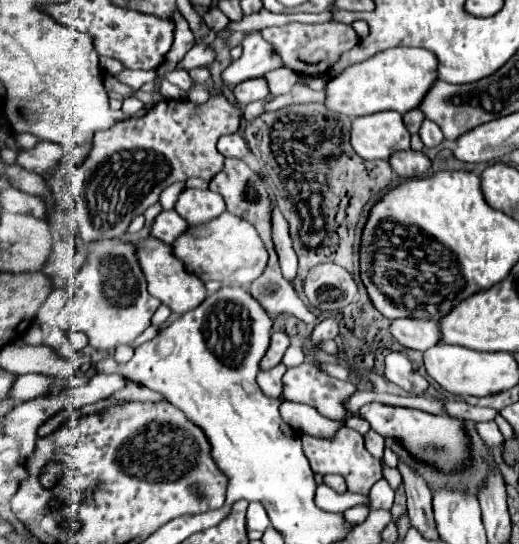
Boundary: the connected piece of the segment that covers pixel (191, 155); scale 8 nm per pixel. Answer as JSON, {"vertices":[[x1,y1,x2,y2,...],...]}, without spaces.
{"vertices":[[218,94,210,96,204,104,164,100,142,116,132,116,108,130,96,132,88,158,68,174,80,238,90,244,100,238,122,236,136,216,158,202,166,186,192,176,210,180,218,174,224,158,216,150,216,142,220,136,238,130,240,116,242,110]]}

